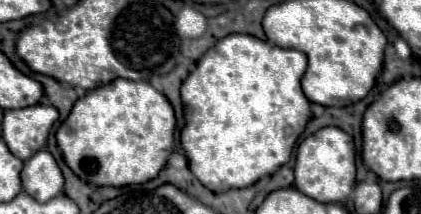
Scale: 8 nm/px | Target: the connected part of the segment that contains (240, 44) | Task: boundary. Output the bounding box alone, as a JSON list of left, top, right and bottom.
[181,34,311,192]

